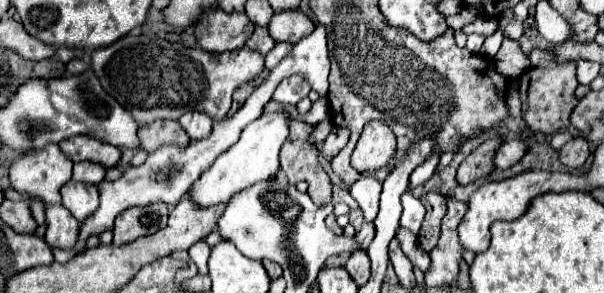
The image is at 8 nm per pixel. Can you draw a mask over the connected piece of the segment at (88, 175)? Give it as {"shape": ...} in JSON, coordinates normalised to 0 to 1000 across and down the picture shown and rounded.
{"shape":[[[132,553],[123,560],[123,587],[119,587],[119,614],[132,614],[132,621],[146,621],[146,628],[166,628],[172,614],[172,587],[175,573],[156,553]]]}

